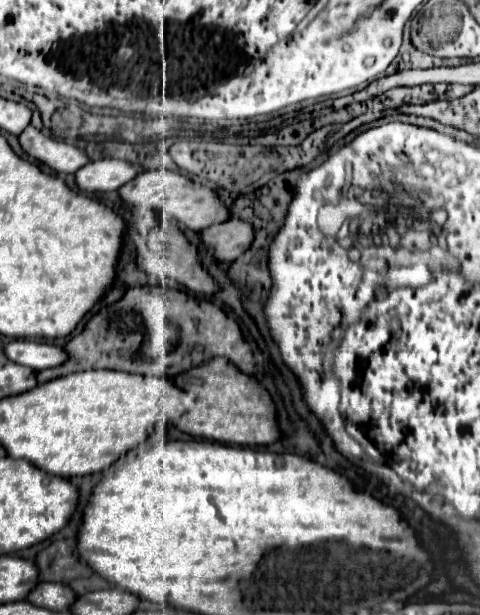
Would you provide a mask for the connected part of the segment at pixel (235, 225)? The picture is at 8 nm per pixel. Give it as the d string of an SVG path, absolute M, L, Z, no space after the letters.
M232 218L202 230L202 240L218 262L234 262L254 242L254 226L246 220Z

